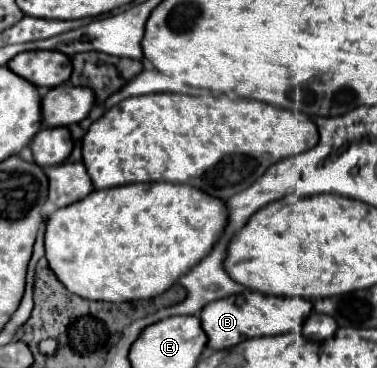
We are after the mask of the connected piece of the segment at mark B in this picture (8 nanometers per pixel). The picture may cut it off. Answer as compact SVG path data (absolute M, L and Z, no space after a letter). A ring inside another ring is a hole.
M245 290L241 294L221 298L211 302L201 310L201 326L209 336L209 348L227 350L235 344L255 338L255 336L275 336L285 334L299 328L313 310L313 302L305 298L289 298L289 296L267 296L261 292Z

